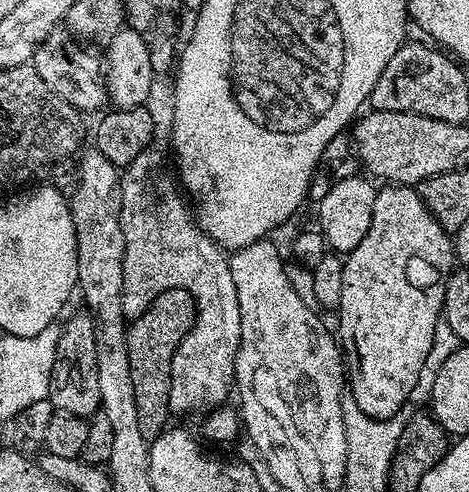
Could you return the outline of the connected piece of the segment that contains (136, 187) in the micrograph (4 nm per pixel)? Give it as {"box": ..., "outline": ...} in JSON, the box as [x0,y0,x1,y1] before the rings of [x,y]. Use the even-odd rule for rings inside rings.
{"box":[120,146,240,414],"outline":[[[156,146],[145,148],[142,154],[138,154],[138,158],[134,158],[134,162],[123,169],[120,178],[120,225],[124,235],[122,282],[125,289],[129,293],[151,293],[153,290],[181,288],[190,293],[196,303],[196,321],[186,338],[182,338],[172,359],[172,376],[168,380],[169,409],[173,413],[204,414],[221,407],[227,401],[224,399],[228,391],[233,391],[236,379],[236,351],[240,345],[238,294],[228,269],[228,256],[216,241],[208,237],[207,232],[200,229],[178,187],[177,177],[170,171],[169,161],[168,164],[164,161],[163,154]]]}

